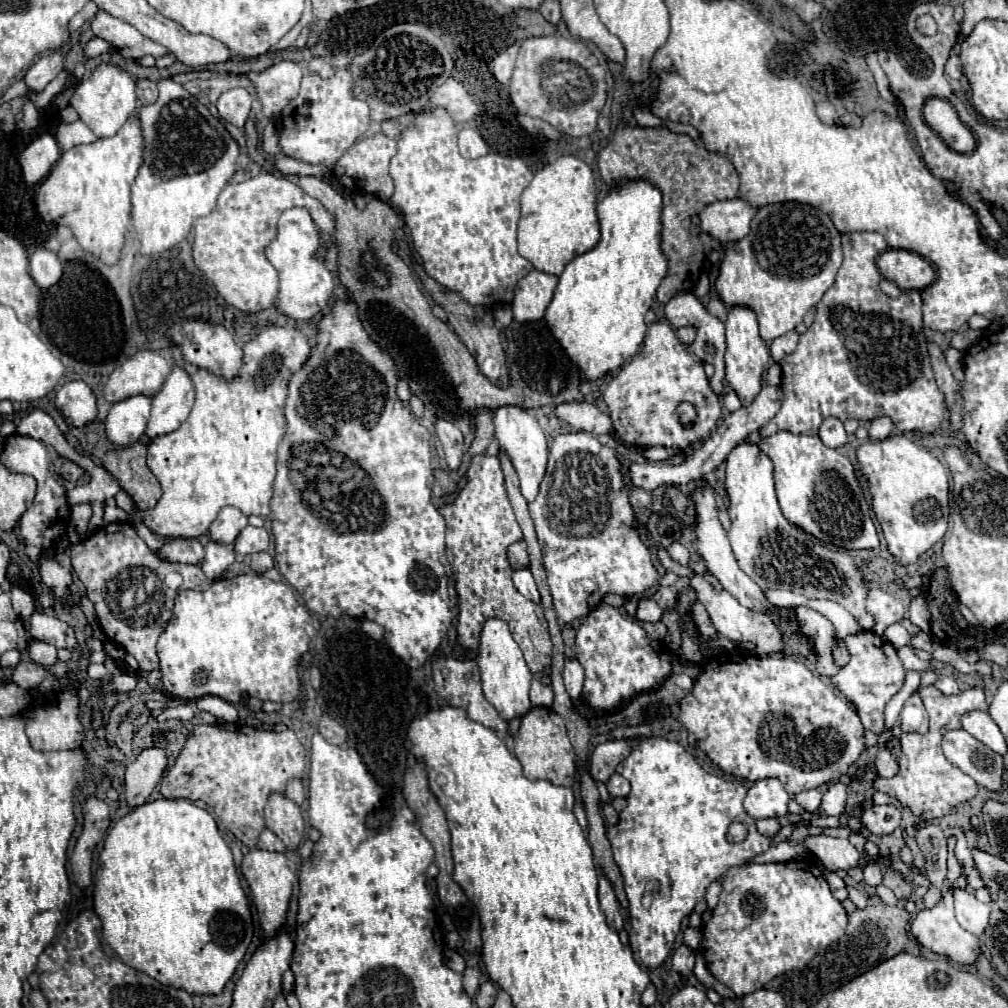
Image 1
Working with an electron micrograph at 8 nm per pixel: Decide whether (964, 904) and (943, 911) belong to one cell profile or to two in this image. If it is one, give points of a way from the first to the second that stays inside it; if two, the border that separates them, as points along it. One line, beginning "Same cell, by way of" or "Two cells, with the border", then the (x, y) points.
Two cells, with the border (949, 891), (954, 899), (954, 910), (959, 925), (969, 933), (981, 938)

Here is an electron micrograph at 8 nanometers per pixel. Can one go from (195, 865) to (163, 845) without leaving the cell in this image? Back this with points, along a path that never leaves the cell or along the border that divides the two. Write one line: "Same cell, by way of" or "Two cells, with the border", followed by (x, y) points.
Same cell, by way of (181, 854)

